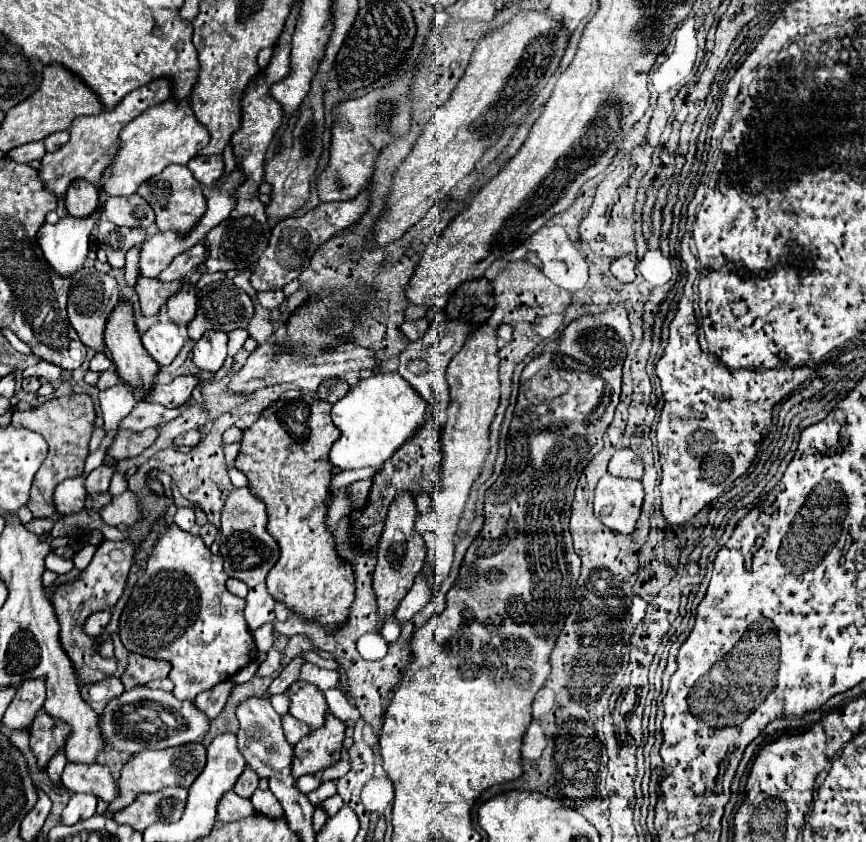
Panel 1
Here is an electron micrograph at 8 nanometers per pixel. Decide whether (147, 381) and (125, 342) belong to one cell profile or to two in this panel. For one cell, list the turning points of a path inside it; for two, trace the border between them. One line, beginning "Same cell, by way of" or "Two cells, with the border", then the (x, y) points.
Same cell, by way of (136, 362)

